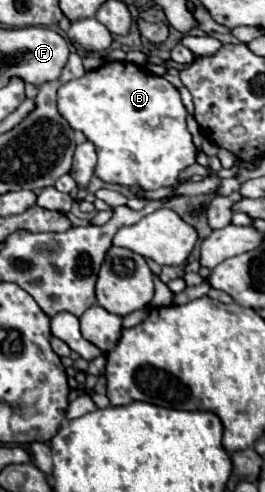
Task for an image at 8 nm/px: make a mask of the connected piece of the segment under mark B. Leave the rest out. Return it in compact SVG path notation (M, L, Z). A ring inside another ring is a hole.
M111 61L111 63L107 63L107 65L103 65L103 67L95 69L95 71L85 73L81 79L73 79L73 81L61 85L59 91L57 91L57 107L59 107L59 113L69 121L69 125L71 125L73 129L81 129L81 131L85 133L85 137L95 145L97 157L99 157L97 167L95 167L95 175L97 175L99 179L103 179L105 183L117 183L117 185L125 185L125 187L137 185L137 187L141 187L141 189L145 189L145 191L155 191L159 185L177 185L181 171L185 171L189 165L197 163L197 147L193 145L193 137L191 137L191 133L189 133L189 129L187 129L187 123L185 123L187 111L185 111L185 105L183 105L183 101L181 101L179 91L177 91L169 81L165 81L163 77L149 75L149 73L147 73L143 67L139 67L139 65L121 63L121 61Z

